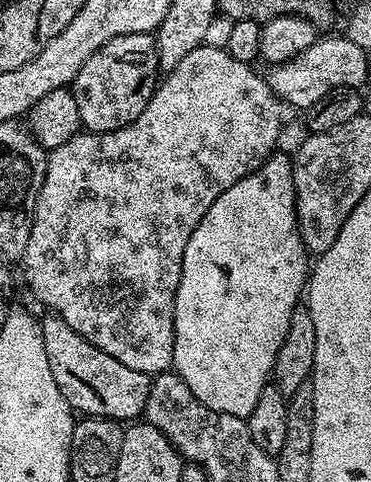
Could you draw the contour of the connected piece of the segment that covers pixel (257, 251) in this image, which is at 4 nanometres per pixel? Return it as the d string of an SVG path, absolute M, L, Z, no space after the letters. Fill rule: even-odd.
M275 153L268 156L248 177L236 181L232 189L224 189L224 193L220 193L220 197L212 201L212 209L208 209L200 225L192 229L192 237L188 237L188 249L184 249L184 265L174 302L173 370L182 378L184 385L192 389L195 397L204 401L204 405L208 405L208 409L216 409L220 413L232 413L241 419L245 419L252 413L252 409L256 409L256 401L260 401L260 393L271 382L276 353L280 353L280 345L284 345L290 318L294 310L300 306L300 300L308 286L311 270L311 256L307 252L302 235L298 232L298 214L294 200L294 165L289 154Z

